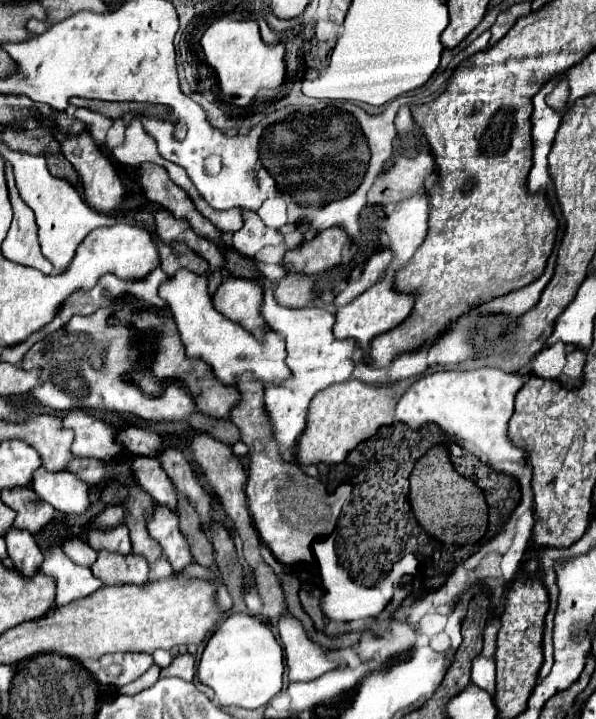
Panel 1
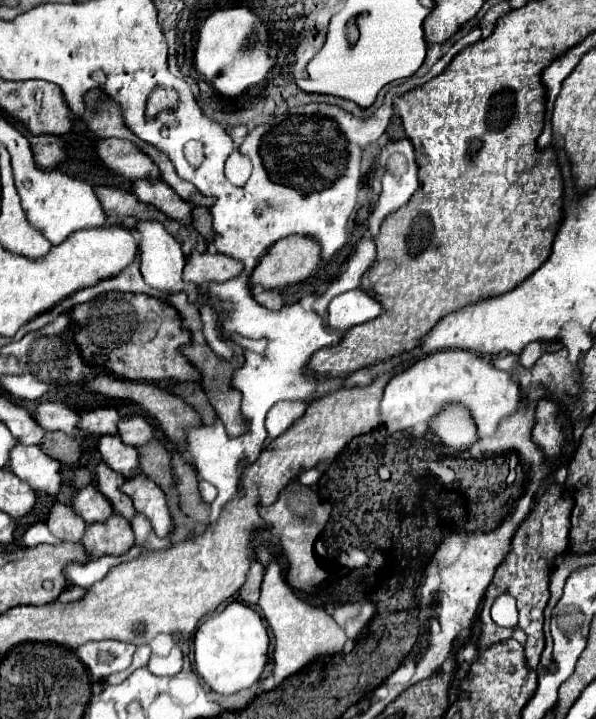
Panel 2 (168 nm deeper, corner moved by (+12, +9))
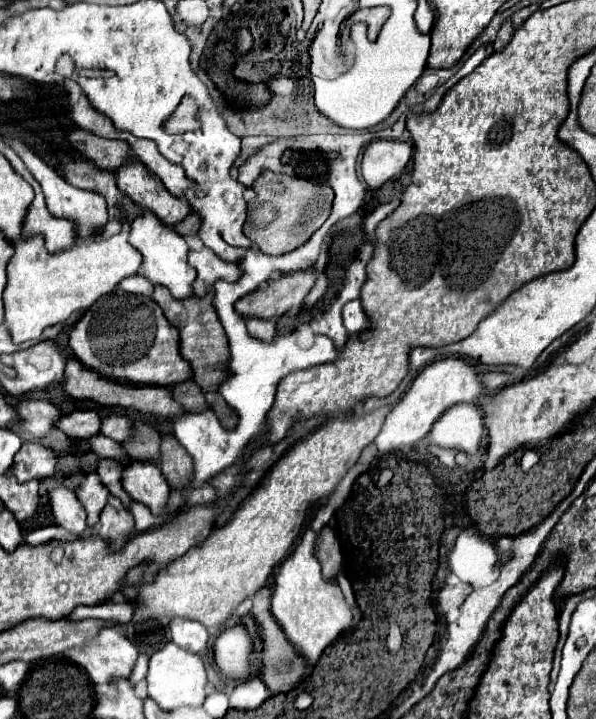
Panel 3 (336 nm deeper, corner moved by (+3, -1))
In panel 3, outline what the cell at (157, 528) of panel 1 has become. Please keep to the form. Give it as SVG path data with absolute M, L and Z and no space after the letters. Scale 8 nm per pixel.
M129 462L129 466L125 466L123 488L135 502L145 504L155 516L167 508L171 494L171 488L161 470L145 462Z

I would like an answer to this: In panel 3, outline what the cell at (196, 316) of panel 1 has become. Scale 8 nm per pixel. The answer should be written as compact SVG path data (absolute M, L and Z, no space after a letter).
M145 212L143 216L139 216L131 222L129 244L143 254L143 276L149 282L169 288L175 298L183 300L183 298L191 296L193 282L195 282L195 270L187 264L189 246L177 232L167 230L167 226L161 224L161 220L155 214Z

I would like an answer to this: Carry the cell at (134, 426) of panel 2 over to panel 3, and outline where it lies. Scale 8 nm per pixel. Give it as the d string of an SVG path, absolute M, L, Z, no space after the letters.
M107 416L101 424L101 434L117 442L125 442L133 436L133 424L125 416Z

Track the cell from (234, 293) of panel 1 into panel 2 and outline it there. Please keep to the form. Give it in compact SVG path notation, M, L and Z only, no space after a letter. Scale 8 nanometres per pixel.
M206 250L204 254L190 252L186 256L184 280L202 286L204 282L224 282L242 272L242 264L218 250Z

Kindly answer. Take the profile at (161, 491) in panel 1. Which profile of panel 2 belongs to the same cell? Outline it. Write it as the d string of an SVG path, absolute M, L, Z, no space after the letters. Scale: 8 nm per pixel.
M110 434L110 436L102 436L98 440L98 450L102 454L102 460L116 472L120 472L122 476L134 476L134 470L140 468L140 460L138 460L138 450L124 444L120 440L120 436Z

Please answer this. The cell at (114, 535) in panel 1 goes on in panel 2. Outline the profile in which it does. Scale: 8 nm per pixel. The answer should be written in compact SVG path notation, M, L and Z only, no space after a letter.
M94 484L78 488L72 498L72 506L88 524L106 522L114 512L112 504L108 504L108 498L102 492L98 492Z

